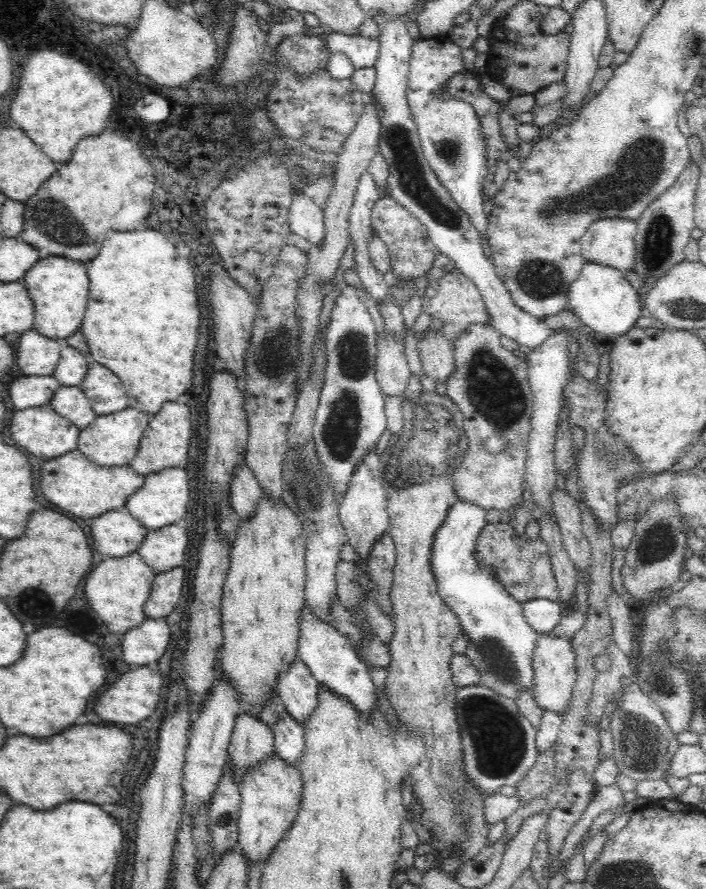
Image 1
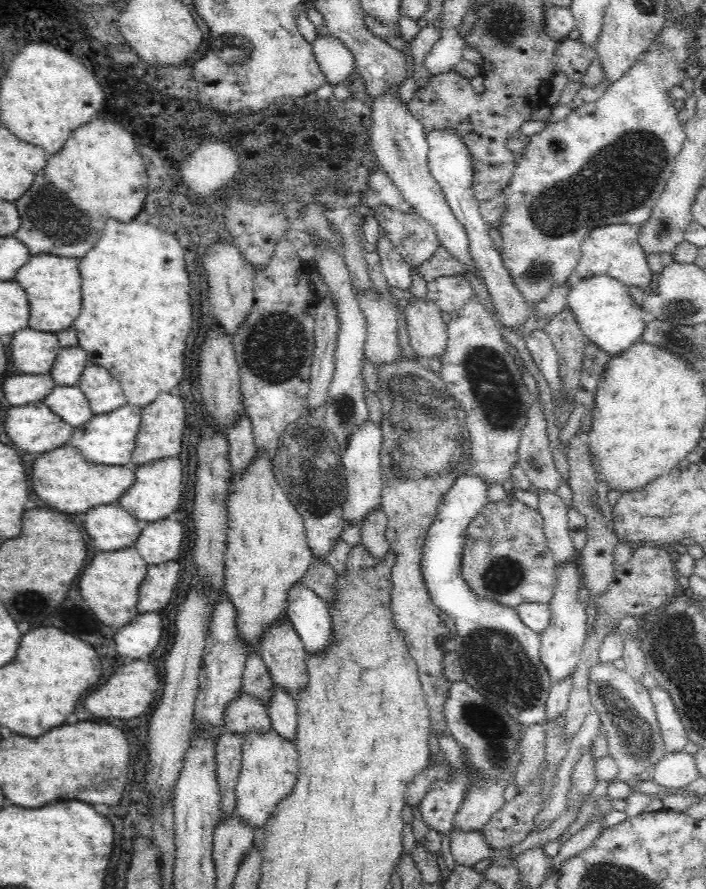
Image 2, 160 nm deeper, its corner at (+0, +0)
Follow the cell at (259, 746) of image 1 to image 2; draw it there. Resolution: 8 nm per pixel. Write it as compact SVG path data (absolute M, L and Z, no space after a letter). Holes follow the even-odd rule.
M241 690L238 699L230 700L224 708L224 731L242 736L251 731L264 733L271 730L266 703Z

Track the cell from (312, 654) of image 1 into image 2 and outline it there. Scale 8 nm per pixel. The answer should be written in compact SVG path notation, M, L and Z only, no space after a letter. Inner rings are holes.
M298 580L288 588L286 615L297 630L305 653L318 655L330 644L331 616L327 602Z

